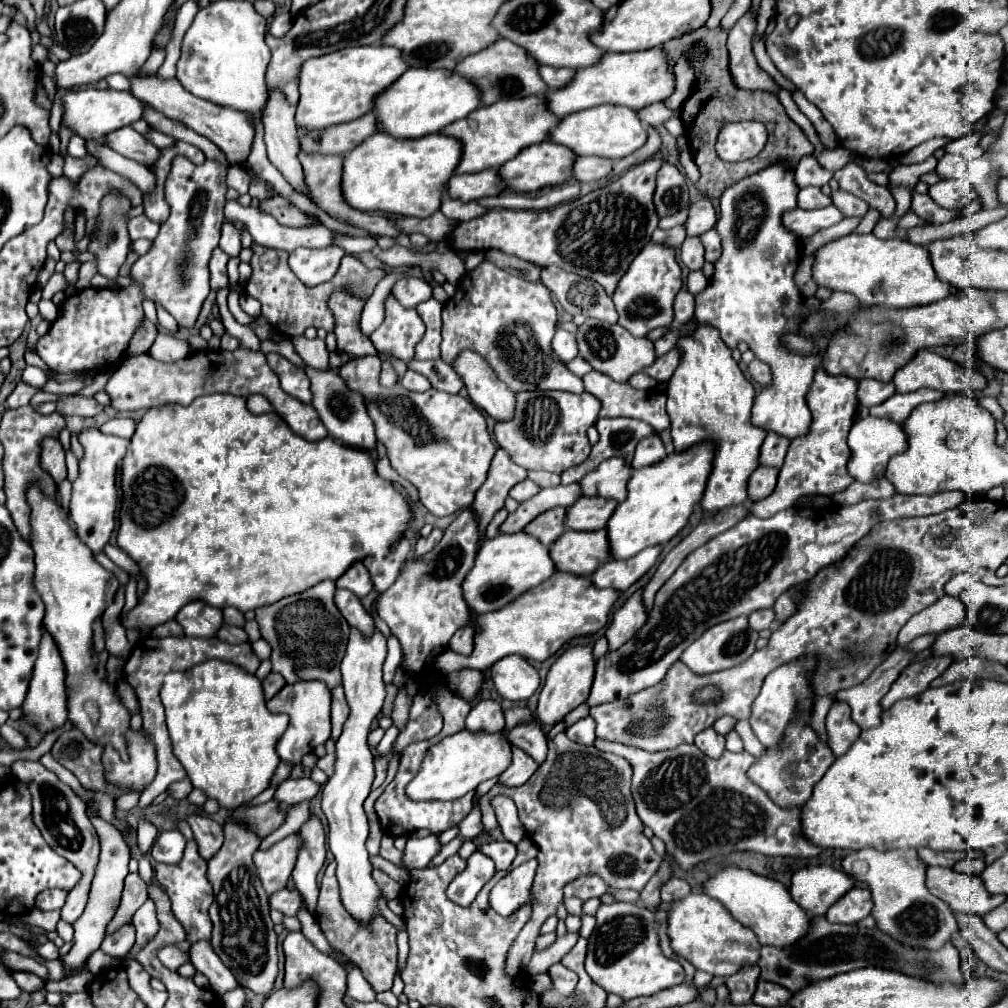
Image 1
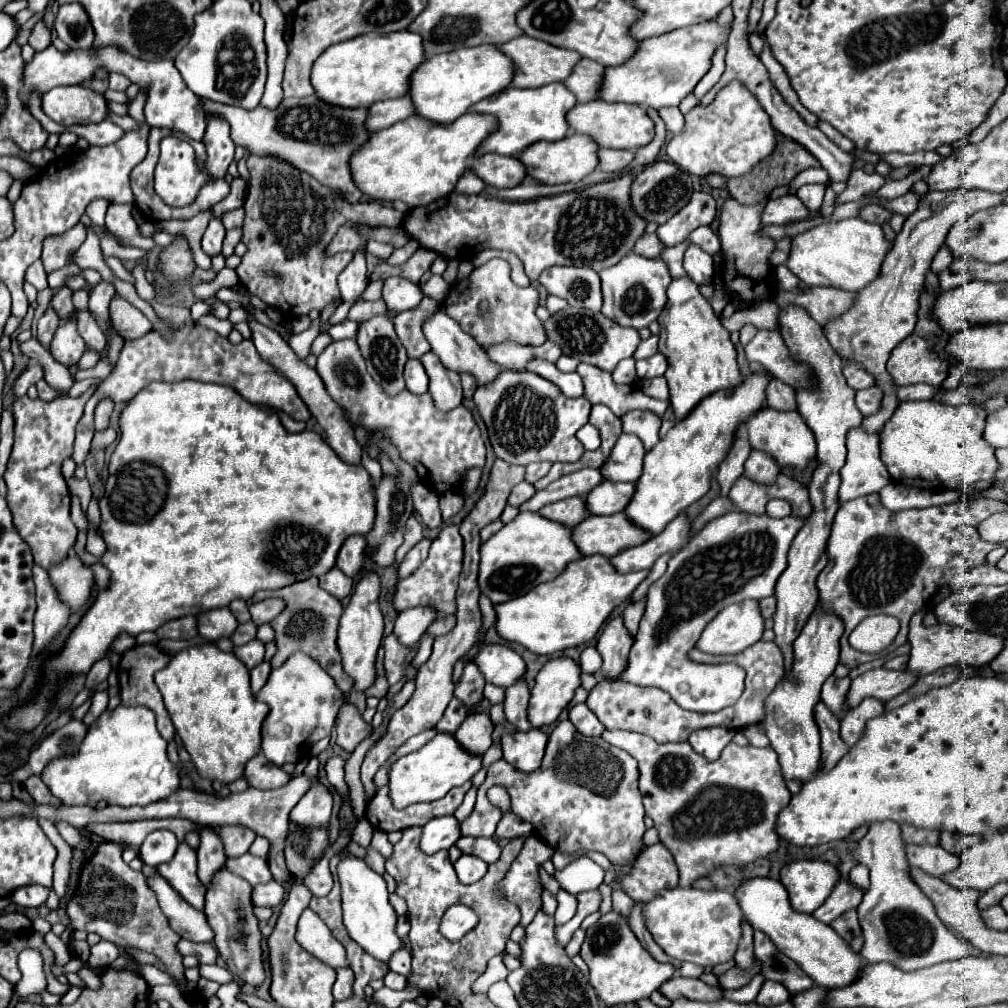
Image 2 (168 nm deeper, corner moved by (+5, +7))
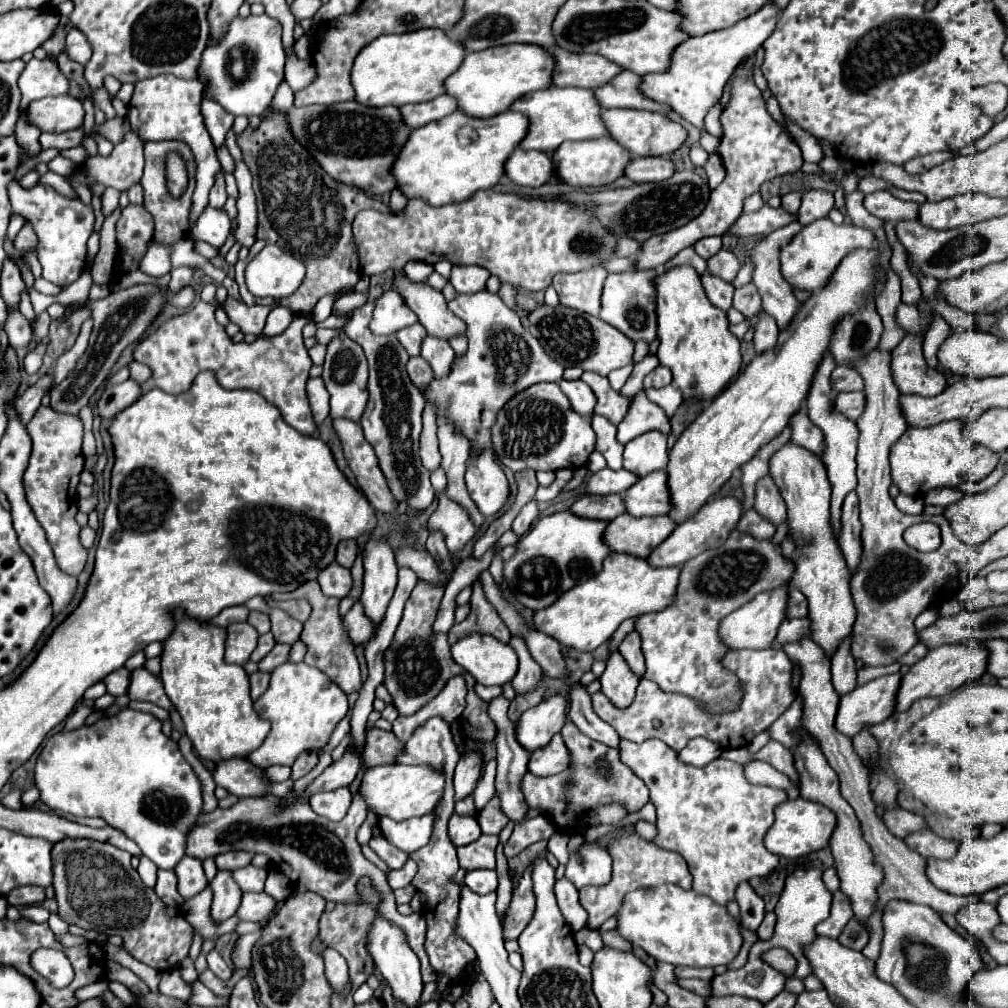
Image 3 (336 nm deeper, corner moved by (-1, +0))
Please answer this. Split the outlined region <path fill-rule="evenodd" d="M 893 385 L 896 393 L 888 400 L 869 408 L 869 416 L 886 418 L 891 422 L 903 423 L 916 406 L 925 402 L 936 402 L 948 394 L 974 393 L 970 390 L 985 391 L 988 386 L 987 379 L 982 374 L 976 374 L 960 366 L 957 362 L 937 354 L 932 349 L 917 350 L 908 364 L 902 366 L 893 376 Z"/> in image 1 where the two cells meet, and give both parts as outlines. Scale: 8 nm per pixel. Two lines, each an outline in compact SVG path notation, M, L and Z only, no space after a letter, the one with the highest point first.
M932 349L917 350L916 355L911 358L910 362L895 372L892 382L896 393L900 394L915 392L921 389L939 390L939 392L945 393L945 395L974 393L970 390L980 390L980 393L983 393L988 386L984 375L973 373L969 369L957 364L957 362L937 354Z
M921 389L906 394L894 393L888 400L871 406L869 416L903 423L916 406L925 402L936 402L942 397L945 397L945 393L930 389Z

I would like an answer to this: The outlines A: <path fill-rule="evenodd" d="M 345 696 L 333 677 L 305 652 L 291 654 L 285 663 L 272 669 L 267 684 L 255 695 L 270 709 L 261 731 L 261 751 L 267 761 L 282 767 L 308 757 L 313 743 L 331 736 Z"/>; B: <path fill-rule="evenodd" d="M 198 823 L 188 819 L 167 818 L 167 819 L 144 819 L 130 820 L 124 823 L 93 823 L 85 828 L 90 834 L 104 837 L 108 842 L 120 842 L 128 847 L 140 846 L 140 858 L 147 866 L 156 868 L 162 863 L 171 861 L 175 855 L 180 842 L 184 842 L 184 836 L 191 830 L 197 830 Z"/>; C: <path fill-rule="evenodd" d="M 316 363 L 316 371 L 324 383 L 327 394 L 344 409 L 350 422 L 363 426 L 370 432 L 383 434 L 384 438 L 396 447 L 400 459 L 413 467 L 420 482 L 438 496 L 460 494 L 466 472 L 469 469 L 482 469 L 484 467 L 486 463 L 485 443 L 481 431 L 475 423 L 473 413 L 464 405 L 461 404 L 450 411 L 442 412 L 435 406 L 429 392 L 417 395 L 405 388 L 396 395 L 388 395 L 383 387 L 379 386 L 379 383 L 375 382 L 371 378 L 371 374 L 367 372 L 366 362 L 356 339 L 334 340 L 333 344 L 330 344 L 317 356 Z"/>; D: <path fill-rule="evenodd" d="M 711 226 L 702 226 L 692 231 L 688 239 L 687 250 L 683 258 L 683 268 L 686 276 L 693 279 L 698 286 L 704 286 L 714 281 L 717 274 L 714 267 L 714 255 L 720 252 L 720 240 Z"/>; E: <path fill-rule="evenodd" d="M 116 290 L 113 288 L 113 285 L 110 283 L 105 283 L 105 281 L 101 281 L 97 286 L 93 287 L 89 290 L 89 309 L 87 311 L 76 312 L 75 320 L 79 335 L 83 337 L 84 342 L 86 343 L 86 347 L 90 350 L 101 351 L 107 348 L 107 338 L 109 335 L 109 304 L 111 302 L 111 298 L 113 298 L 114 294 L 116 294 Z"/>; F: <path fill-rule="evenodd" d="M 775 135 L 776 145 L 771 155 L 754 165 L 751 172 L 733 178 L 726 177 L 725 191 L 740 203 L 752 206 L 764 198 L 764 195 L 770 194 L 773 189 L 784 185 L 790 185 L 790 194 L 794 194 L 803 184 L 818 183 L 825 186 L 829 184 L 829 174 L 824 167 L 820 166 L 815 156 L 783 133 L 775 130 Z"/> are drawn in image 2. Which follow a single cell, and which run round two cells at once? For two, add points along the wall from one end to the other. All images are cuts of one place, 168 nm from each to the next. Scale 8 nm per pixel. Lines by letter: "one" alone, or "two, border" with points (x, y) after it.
A: one
B: two, border (180, 841), (170, 830), (158, 829), (153, 830), (142, 841), (141, 846)
C: one
D: two, border (689, 243), (694, 242), (713, 256)
E: two, border (87, 311), (93, 315), (95, 322), (105, 336)
F: two, border (819, 166), (811, 166), (801, 170), (790, 181), (790, 184)

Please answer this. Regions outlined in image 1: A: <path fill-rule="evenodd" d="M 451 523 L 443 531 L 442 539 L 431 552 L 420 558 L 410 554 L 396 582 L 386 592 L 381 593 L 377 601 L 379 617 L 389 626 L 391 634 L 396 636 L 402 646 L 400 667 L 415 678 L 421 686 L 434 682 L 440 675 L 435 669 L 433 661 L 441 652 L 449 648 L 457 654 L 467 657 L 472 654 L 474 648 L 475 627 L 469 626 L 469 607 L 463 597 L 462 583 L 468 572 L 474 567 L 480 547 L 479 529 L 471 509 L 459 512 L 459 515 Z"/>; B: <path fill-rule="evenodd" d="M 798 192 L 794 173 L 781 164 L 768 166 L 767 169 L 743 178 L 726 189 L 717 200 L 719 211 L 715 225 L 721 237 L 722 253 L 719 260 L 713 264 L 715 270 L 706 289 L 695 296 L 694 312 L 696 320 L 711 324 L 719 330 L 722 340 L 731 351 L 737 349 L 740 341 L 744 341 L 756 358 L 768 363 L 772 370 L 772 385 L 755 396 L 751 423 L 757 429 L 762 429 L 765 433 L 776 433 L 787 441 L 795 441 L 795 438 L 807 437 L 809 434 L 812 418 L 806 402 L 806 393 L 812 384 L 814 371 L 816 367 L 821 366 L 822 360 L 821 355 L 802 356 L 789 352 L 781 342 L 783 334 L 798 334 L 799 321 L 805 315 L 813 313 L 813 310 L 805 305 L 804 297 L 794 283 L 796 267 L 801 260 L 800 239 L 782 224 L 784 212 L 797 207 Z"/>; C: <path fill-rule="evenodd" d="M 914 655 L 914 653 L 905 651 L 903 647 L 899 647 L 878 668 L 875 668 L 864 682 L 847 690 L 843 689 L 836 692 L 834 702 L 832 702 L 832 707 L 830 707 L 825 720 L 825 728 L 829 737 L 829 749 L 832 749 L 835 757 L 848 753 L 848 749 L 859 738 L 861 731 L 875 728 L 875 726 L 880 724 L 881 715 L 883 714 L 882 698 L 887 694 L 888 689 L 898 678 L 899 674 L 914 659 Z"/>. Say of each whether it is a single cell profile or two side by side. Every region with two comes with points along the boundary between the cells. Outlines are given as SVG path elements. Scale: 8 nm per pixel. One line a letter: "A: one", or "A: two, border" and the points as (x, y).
A: two, border (468, 625), (462, 625), (451, 636), (447, 644), (448, 647)
B: one
C: two, border (835, 699), (843, 700), (849, 705), (850, 717), (860, 731)

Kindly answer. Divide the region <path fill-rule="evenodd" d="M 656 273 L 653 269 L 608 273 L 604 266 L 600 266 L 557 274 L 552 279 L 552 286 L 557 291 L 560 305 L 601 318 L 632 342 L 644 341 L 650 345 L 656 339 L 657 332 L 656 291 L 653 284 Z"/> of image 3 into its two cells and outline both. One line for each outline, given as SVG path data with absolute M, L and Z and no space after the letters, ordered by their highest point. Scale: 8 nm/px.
M604 266L580 272L560 273L552 279L560 305L598 317L608 271Z
M629 269L623 272L608 273L604 283L601 308L598 318L608 322L625 334L632 342L647 342L650 345L656 339L656 291L653 278L656 270Z

